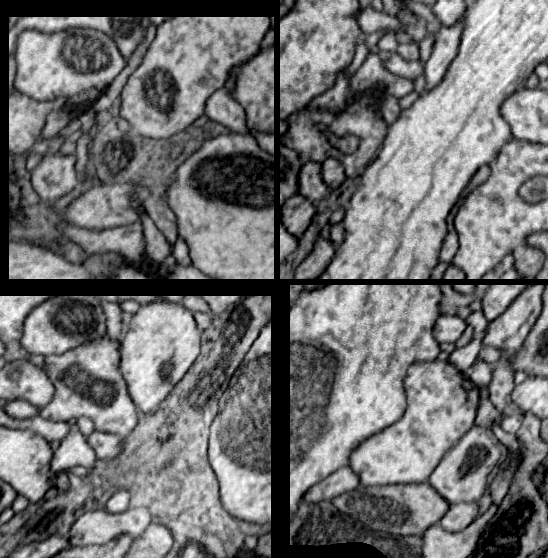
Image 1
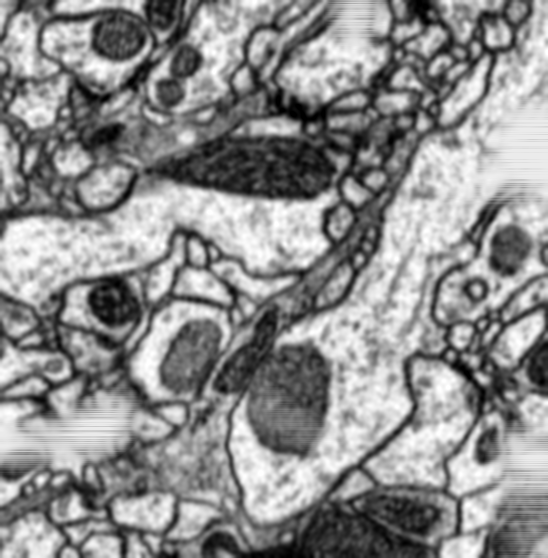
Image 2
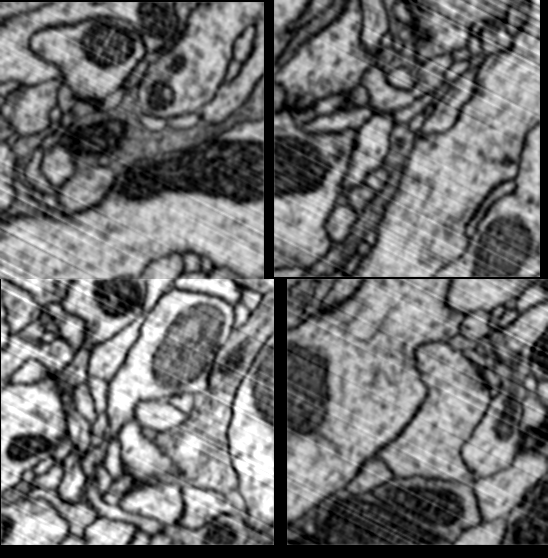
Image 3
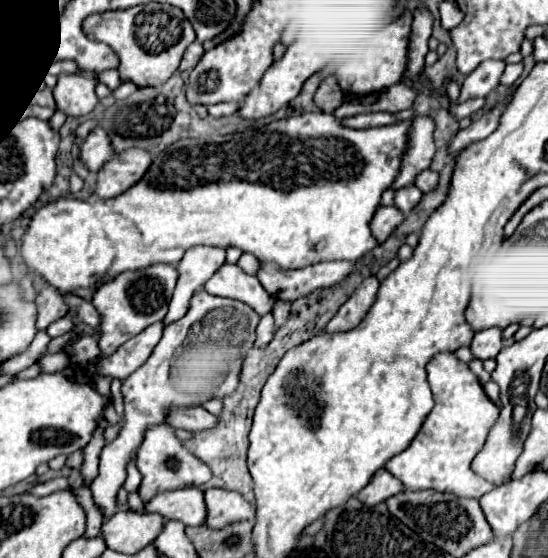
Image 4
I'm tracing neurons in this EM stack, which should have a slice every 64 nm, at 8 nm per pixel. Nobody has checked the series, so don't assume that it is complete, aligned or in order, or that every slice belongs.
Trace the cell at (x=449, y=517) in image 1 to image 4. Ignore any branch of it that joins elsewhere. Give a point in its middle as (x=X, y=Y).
(x=507, y=506)

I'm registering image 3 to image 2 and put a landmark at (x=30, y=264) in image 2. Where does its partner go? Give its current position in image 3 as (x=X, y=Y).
(x=19, y=266)

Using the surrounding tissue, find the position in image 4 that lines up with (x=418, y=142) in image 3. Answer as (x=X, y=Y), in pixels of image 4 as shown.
(x=460, y=143)

